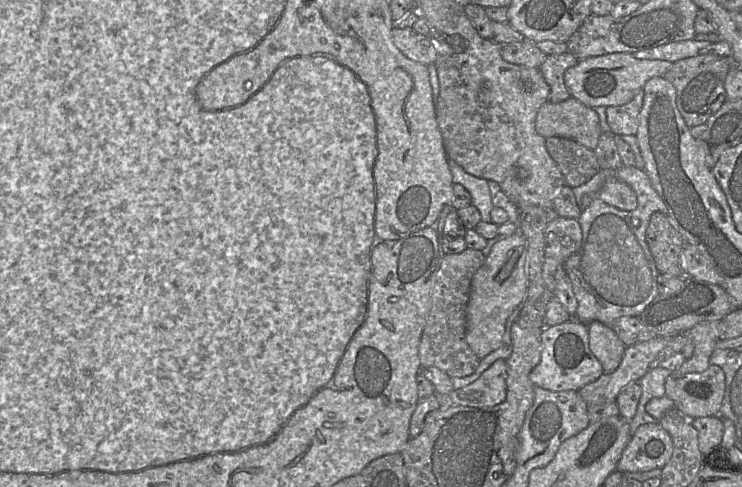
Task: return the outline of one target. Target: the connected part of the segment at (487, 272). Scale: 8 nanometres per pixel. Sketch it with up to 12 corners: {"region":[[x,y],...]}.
{"region":[[499,237],[474,273],[466,341],[498,349],[527,291],[527,243]]}

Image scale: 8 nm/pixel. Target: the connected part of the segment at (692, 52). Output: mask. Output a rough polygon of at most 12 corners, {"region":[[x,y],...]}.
{"region":[[683,40],[631,53],[672,63],[702,54],[713,42]]}

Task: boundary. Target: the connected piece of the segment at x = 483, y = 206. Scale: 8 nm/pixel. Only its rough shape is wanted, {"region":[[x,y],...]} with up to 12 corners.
{"region":[[448,160],[454,183],[471,195],[483,222],[492,222],[488,180]]}

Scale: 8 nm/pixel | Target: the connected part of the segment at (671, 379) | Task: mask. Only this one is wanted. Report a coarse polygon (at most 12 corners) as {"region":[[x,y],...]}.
{"region":[[674,371],[665,394],[692,418],[717,416],[724,399],[724,371]]}

